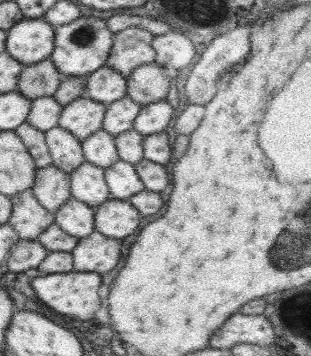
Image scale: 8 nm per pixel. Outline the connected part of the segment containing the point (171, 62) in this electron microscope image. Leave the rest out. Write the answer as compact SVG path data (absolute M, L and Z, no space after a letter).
M172 30L163 35L155 35L151 45L155 50L155 63L162 65L170 73L185 68L196 56L194 43L184 34Z

